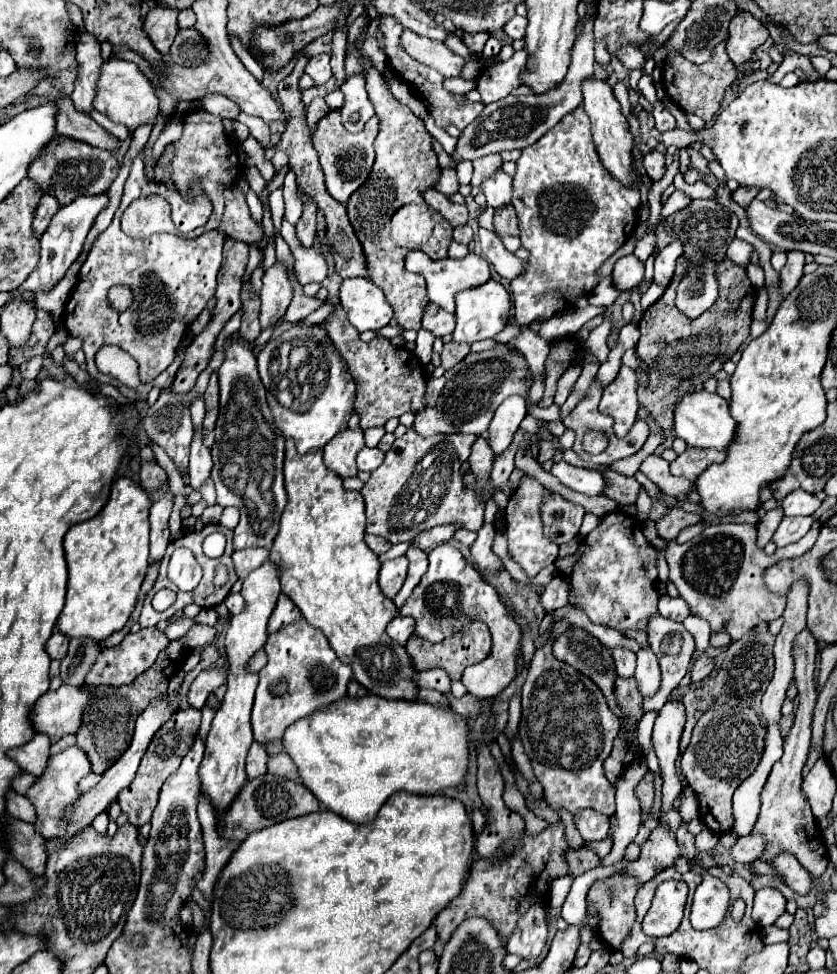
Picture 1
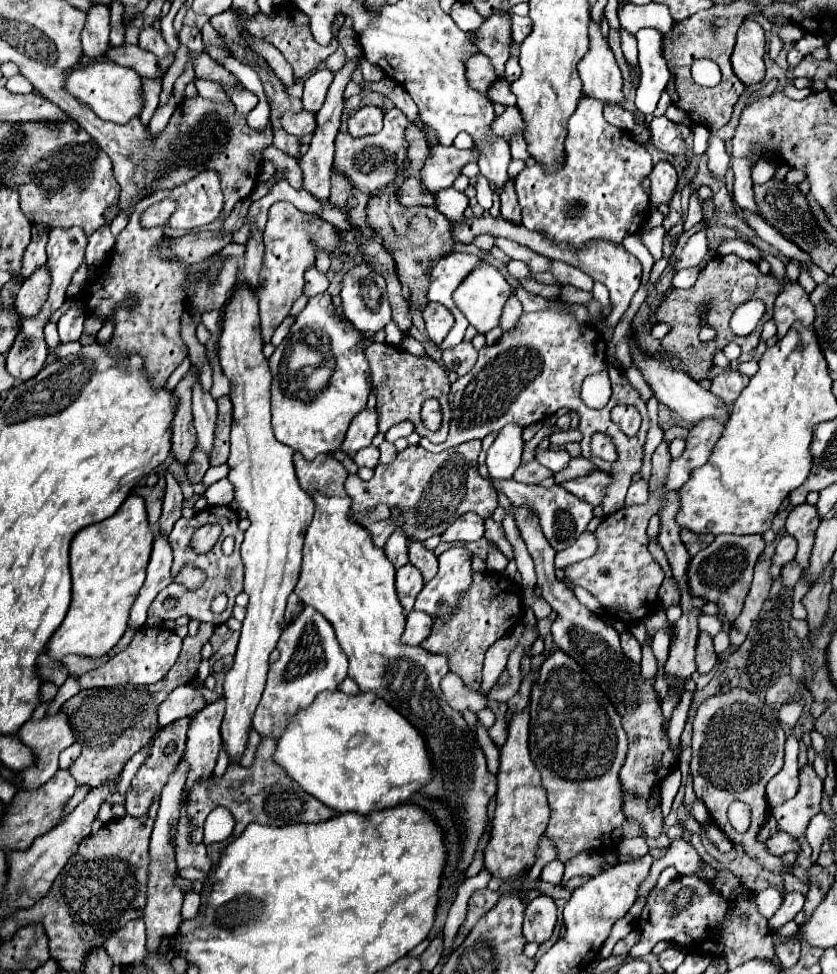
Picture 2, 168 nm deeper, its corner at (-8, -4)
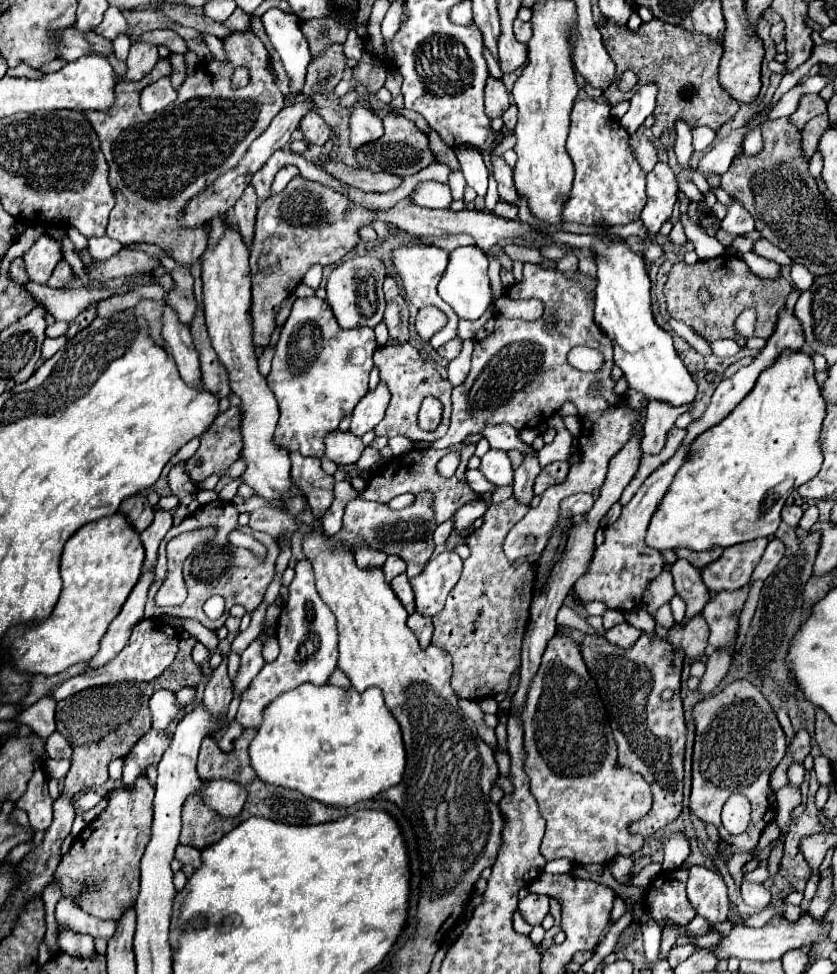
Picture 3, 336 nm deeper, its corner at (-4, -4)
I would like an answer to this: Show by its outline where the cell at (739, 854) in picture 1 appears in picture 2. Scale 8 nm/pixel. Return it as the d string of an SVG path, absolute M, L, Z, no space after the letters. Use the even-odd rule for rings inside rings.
M785 832L773 834L773 836L765 842L765 846L767 846L767 850L769 850L771 854L775 854L775 856L781 856L781 854L785 854L785 852L797 852L797 854L801 852L799 840L793 838L793 836L789 836L789 834L785 834Z

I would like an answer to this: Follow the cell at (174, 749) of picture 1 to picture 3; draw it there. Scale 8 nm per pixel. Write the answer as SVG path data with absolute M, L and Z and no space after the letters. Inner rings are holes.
M149 730L127 754L125 766L123 766L123 786L131 790L137 782L137 778L145 776L149 766L157 766L163 752L171 744L171 736L165 730Z

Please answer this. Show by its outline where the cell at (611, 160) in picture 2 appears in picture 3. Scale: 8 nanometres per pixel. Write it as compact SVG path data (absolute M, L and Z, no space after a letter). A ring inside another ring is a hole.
M593 98L577 100L571 112L571 128L567 152L575 164L575 180L569 198L563 202L561 218L583 226L621 226L639 220L647 202L645 176L635 152L629 144L629 134L609 114L611 106Z

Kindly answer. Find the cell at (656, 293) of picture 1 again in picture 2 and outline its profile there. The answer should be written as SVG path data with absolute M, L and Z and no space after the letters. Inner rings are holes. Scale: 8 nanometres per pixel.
M708 251L706 257L696 267L683 269L675 274L672 280L672 287L679 288L679 289L689 289L697 280L697 277L701 270L704 268L706 263L713 259L716 256L714 251Z

